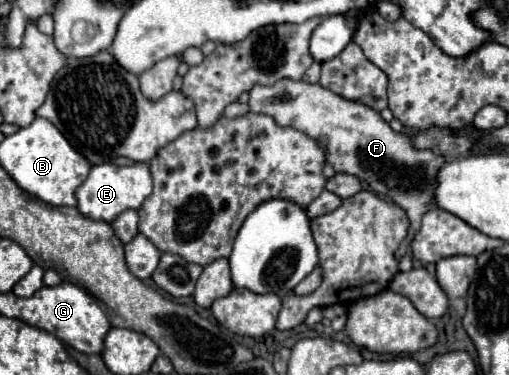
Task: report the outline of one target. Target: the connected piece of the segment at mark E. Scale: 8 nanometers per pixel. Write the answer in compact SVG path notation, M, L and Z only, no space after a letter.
M113 163L91 167L83 185L75 191L77 211L89 219L113 223L123 211L139 211L143 201L151 195L151 173L145 163L135 163L131 167L117 167Z

